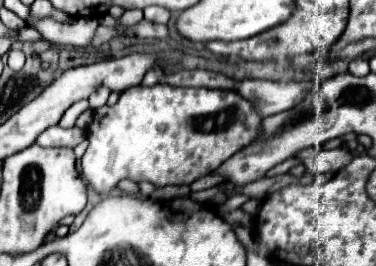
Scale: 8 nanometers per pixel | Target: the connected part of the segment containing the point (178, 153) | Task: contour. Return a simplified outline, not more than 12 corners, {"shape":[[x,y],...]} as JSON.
{"shape":[[134,86],[94,112],[82,174],[192,184],[262,116],[234,90]]}

